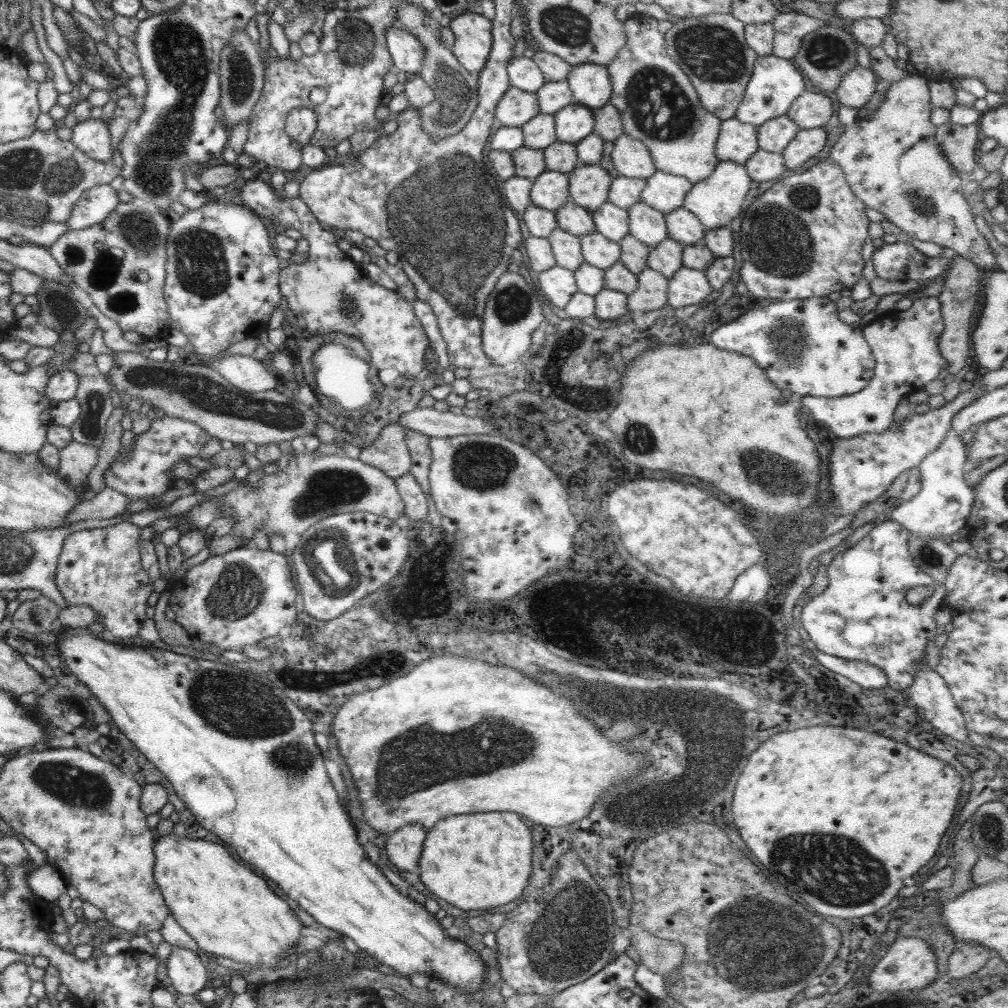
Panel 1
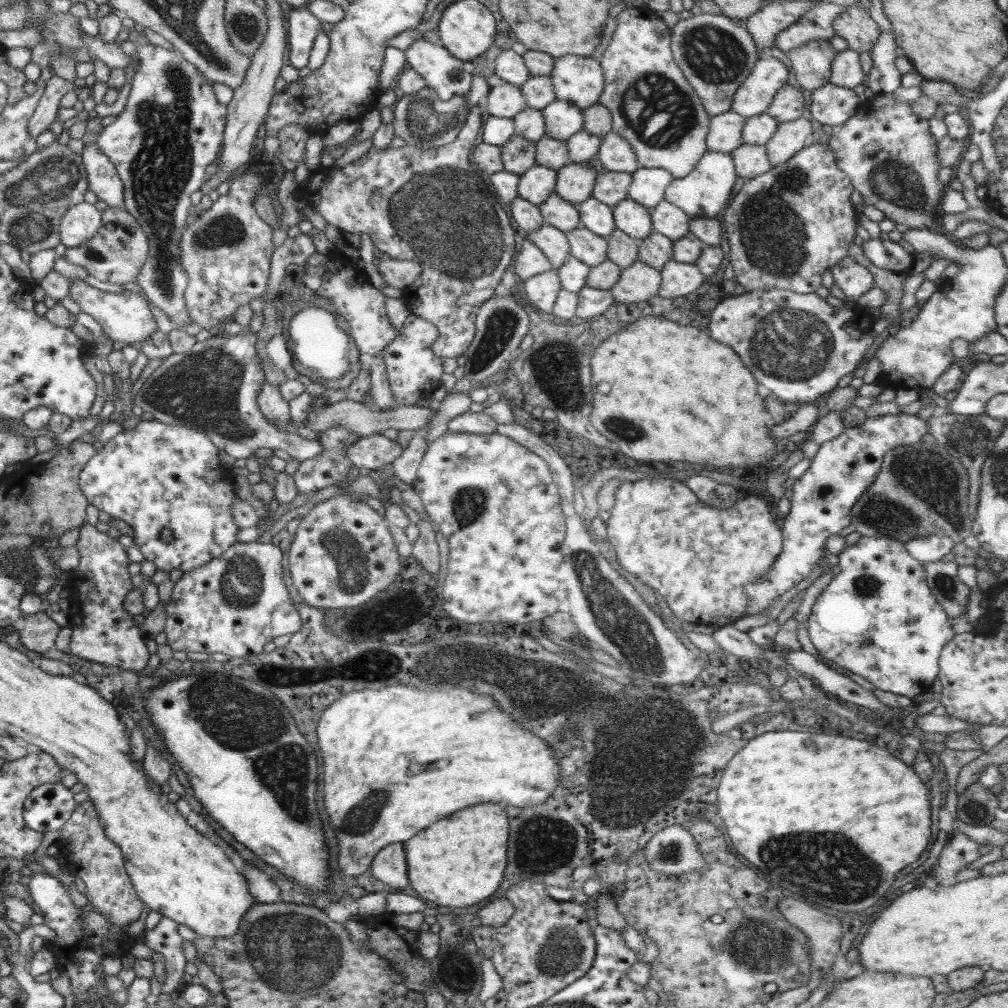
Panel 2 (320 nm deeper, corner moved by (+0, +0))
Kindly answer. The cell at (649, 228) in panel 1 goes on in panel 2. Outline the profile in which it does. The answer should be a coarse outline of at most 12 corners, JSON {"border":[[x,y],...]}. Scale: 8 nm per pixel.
{"border":[[628,197],[613,207],[615,226],[632,238],[653,232],[650,211]]}

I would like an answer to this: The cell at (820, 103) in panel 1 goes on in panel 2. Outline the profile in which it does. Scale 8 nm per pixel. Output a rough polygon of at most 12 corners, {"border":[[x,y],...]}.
{"border":[[781,86],[766,112],[779,123],[804,112],[802,89]]}

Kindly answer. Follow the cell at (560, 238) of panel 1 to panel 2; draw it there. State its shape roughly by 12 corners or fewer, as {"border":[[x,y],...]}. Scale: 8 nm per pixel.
{"border":[[544,225],[524,237],[554,269],[571,258],[567,236]]}

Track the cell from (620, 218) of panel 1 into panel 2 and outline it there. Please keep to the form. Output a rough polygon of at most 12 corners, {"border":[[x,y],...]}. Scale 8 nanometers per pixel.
{"border":[[591,197],[576,205],[580,223],[598,236],[617,229],[613,207]]}

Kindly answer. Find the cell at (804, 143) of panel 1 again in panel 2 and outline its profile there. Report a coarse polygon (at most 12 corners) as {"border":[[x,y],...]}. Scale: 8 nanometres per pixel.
{"border":[[804,117],[779,123],[765,144],[772,166],[810,144]]}

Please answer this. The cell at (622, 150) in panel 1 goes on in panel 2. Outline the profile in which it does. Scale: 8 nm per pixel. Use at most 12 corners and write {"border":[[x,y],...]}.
{"border":[[618,133],[601,138],[597,156],[609,171],[640,167],[632,145]]}

